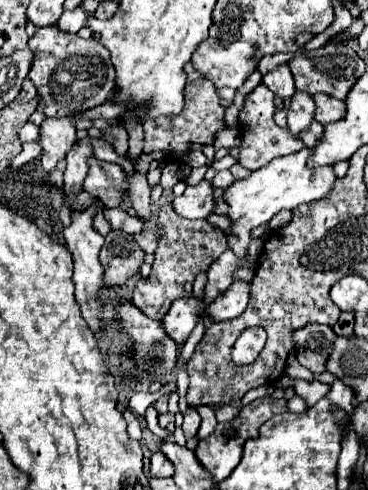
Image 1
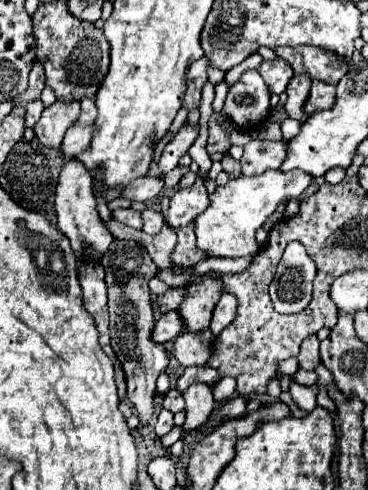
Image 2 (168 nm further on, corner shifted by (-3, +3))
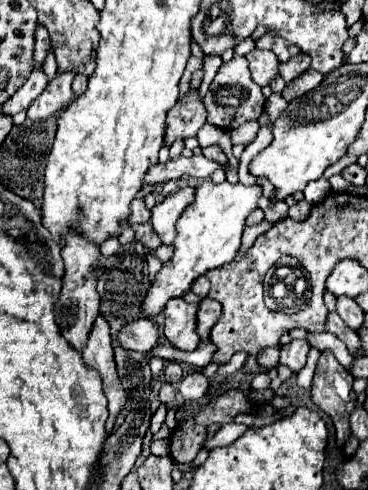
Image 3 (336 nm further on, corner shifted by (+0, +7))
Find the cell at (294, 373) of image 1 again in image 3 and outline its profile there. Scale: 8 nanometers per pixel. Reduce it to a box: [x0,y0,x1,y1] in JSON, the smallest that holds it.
[260,350,280,368]

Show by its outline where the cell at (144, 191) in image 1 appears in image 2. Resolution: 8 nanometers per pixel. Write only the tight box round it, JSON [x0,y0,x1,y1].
[143,212,163,234]

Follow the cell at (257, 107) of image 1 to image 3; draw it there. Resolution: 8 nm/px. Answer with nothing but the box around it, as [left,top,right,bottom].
[204,56,266,130]

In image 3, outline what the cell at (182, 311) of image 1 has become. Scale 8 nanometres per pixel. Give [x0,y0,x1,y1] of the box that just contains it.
[120,318,160,352]

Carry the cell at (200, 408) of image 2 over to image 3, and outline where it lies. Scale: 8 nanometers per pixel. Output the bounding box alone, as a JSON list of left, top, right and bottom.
[178,372,208,402]

